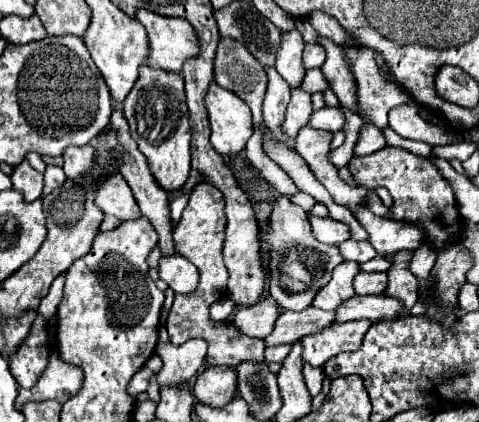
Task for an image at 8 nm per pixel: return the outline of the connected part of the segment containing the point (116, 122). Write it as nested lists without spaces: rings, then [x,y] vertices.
[[[114,110],[114,112],[112,112],[110,128],[112,128],[114,132],[118,132],[118,142],[120,142],[122,148],[126,150],[126,152],[124,152],[126,158],[122,160],[122,164],[120,164],[118,170],[122,172],[122,176],[124,176],[126,182],[128,182],[128,186],[132,188],[134,198],[136,198],[136,202],[138,202],[138,206],[140,206],[142,216],[146,216],[146,220],[150,220],[152,228],[158,232],[158,238],[160,238],[160,240],[158,240],[158,246],[160,246],[162,256],[172,256],[172,254],[176,254],[174,242],[172,242],[172,228],[174,228],[174,224],[172,224],[172,216],[170,216],[168,192],[164,192],[164,190],[156,184],[154,176],[150,174],[150,168],[148,168],[148,162],[146,162],[144,154],[136,148],[136,142],[134,142],[132,136],[130,136],[130,130],[128,130],[128,124],[126,124],[126,118],[124,118],[122,110]]]

